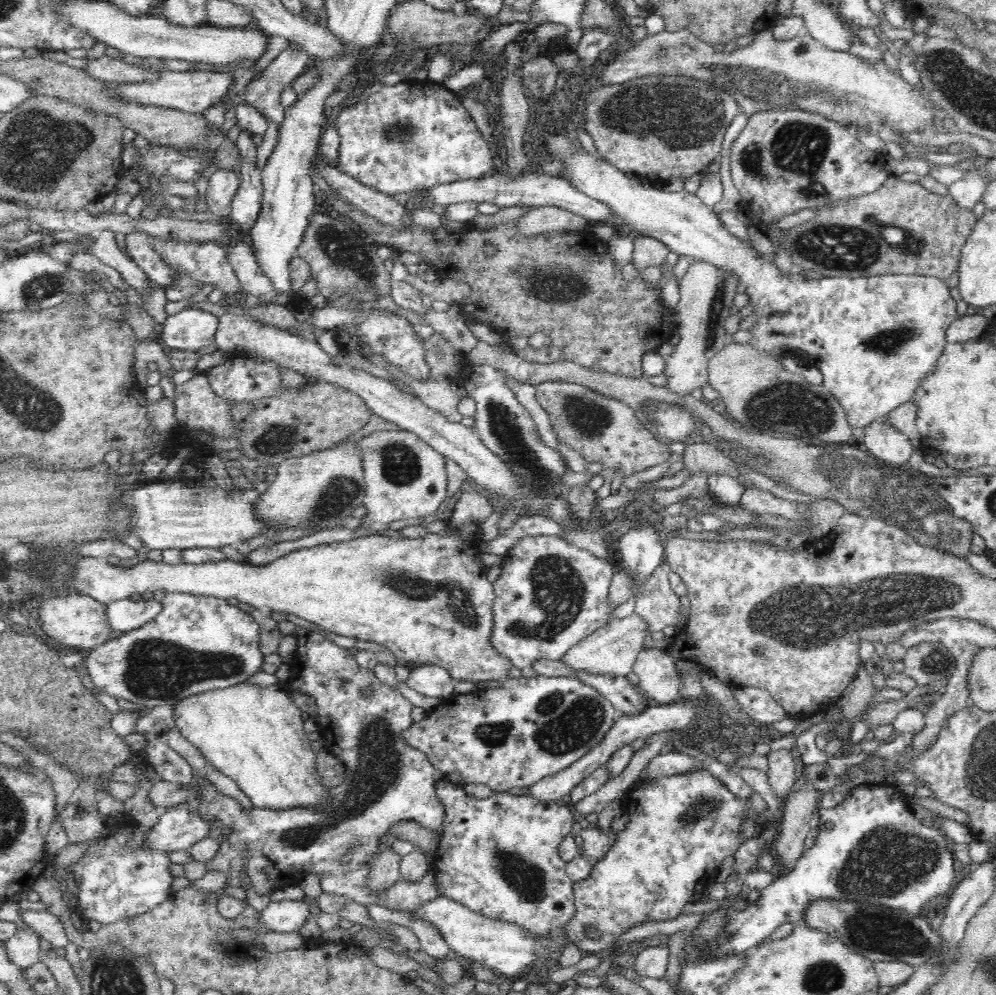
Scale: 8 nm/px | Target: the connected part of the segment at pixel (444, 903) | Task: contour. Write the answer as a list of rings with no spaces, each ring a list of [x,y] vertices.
[[[444,896],[410,912],[423,916],[442,931],[452,954],[476,960],[505,978],[525,972],[532,963],[540,960],[558,962],[567,947],[568,939],[564,933],[560,933],[560,936],[530,933],[524,926],[481,916],[460,902]]]

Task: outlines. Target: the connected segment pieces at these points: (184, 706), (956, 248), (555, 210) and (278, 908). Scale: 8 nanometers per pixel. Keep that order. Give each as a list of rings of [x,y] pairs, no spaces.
[[[240,682],[234,686],[206,689],[177,700],[172,707],[171,720],[174,720],[182,736],[194,744],[217,770],[232,778],[255,808],[327,805],[329,789],[321,786],[321,780],[315,772],[316,753],[311,749],[311,741],[303,729],[302,711],[282,683],[260,686],[252,682]]]
[[[889,174],[884,184],[861,195],[850,200],[836,200],[833,205],[817,206],[813,217],[789,228],[776,248],[784,250],[795,270],[802,274],[818,272],[828,278],[860,278],[886,273],[912,273],[935,276],[951,288],[958,286],[962,248],[978,222],[972,207],[959,206],[950,192],[935,193],[925,189],[919,182],[908,182],[892,174]]]
[[[538,206],[519,217],[518,225],[522,235],[535,235],[539,232],[560,231],[562,229],[584,230],[591,225],[582,216],[556,206]]]
[[[276,900],[260,912],[260,923],[272,932],[298,931],[309,919],[310,902],[302,900]]]

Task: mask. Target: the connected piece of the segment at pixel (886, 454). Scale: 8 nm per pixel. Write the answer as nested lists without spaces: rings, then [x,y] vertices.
[[[886,418],[874,421],[864,429],[864,438],[868,452],[872,452],[874,458],[878,458],[882,464],[902,468],[910,460],[913,445],[904,434],[894,431],[886,425]]]

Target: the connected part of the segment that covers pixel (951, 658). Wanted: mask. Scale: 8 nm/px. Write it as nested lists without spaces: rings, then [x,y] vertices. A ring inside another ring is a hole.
[[[922,642],[902,658],[904,672],[918,687],[948,682],[957,670],[955,656],[941,644]]]

